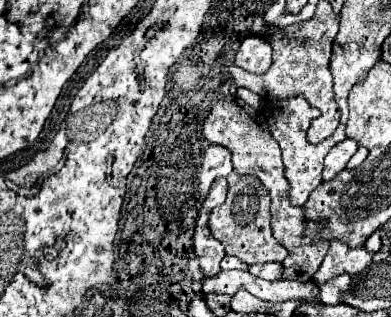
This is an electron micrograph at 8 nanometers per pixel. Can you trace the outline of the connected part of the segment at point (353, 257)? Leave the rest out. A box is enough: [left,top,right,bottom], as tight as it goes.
[315,240,373,282]

